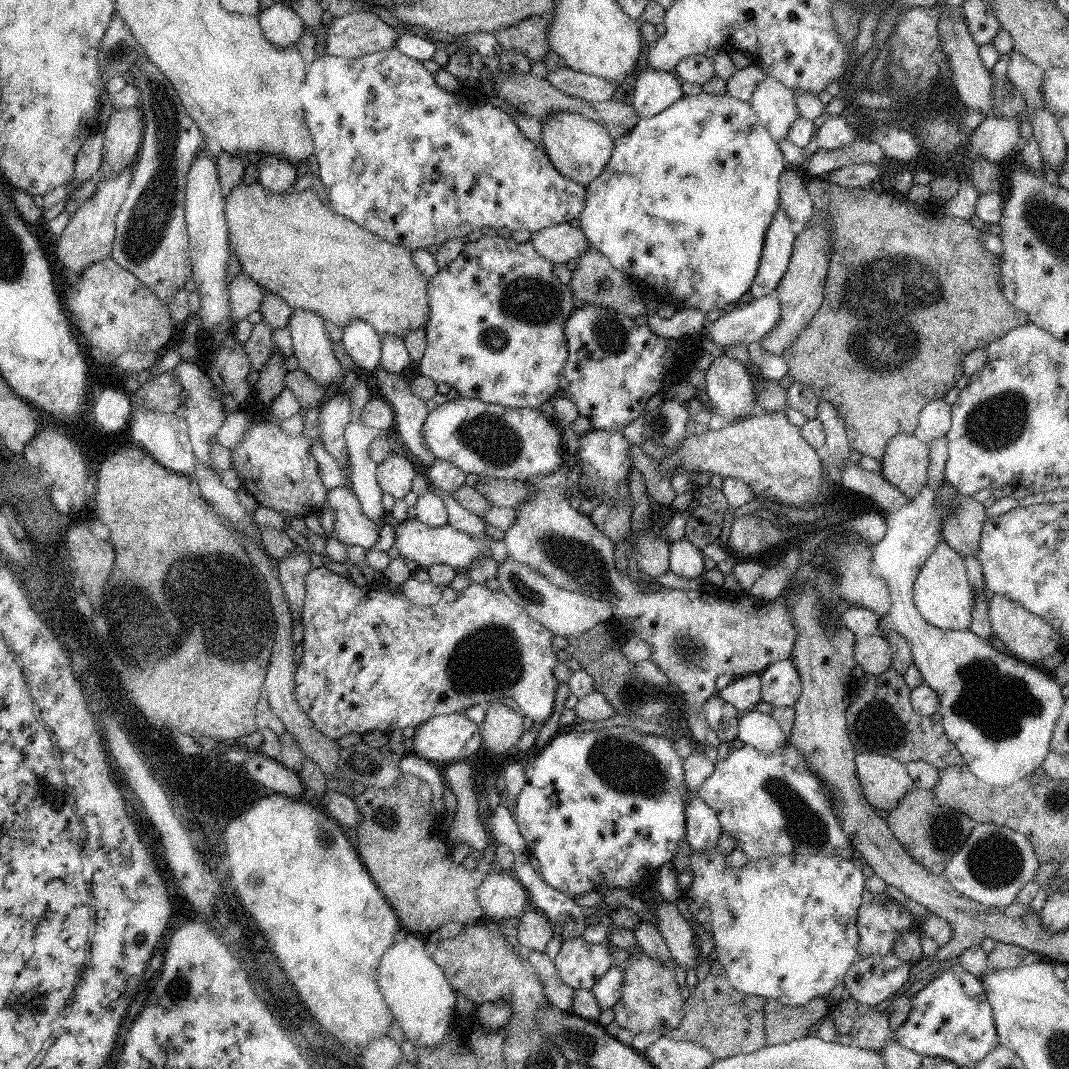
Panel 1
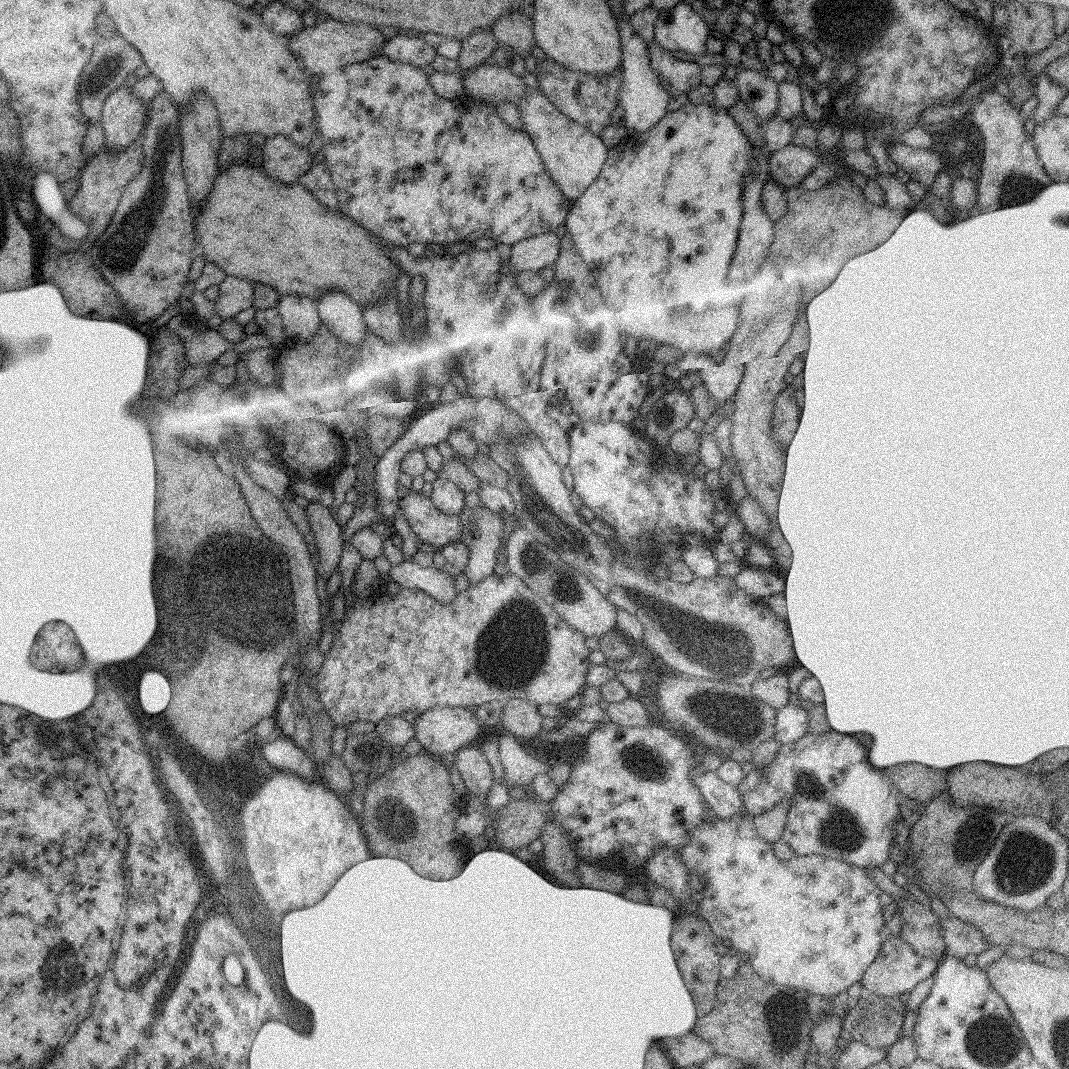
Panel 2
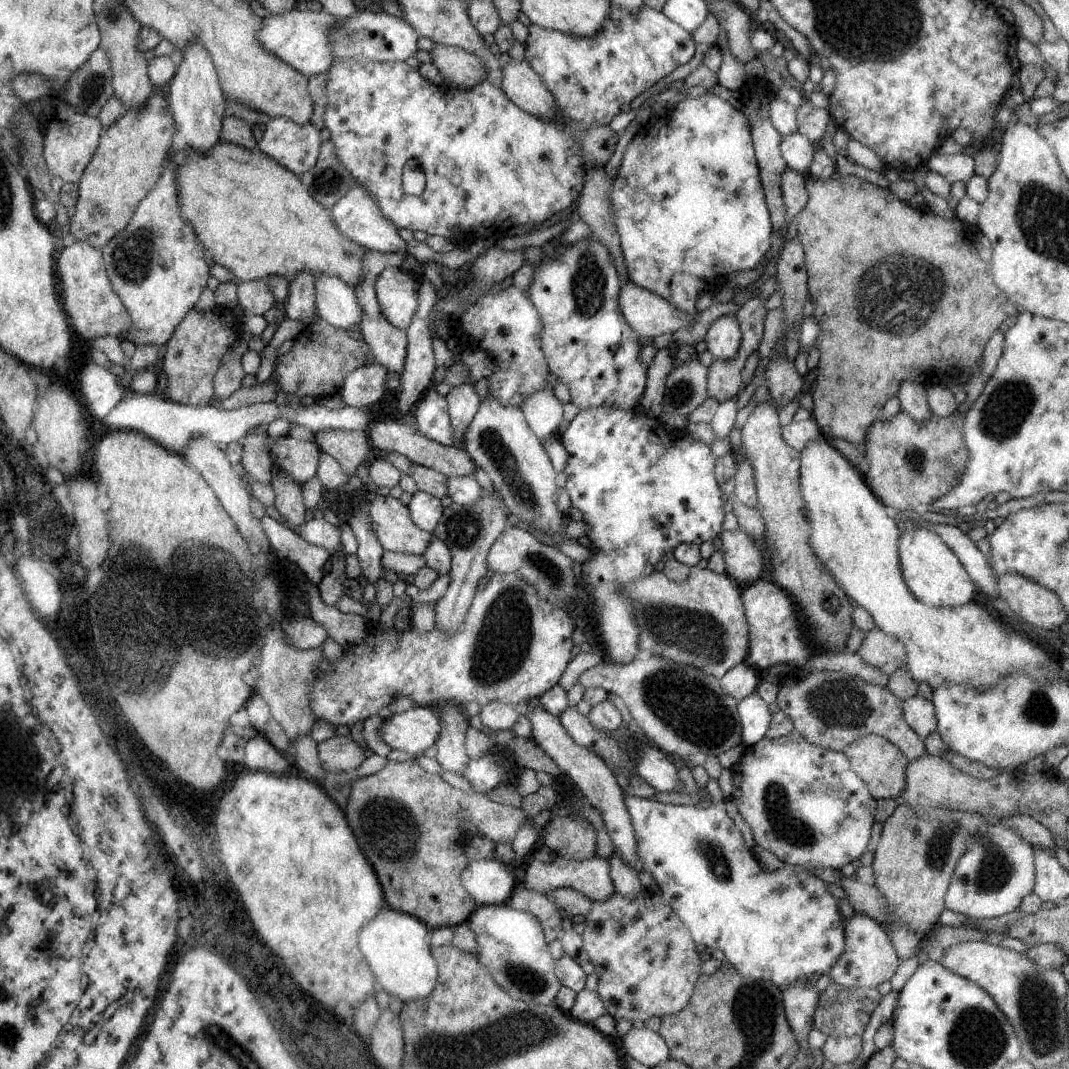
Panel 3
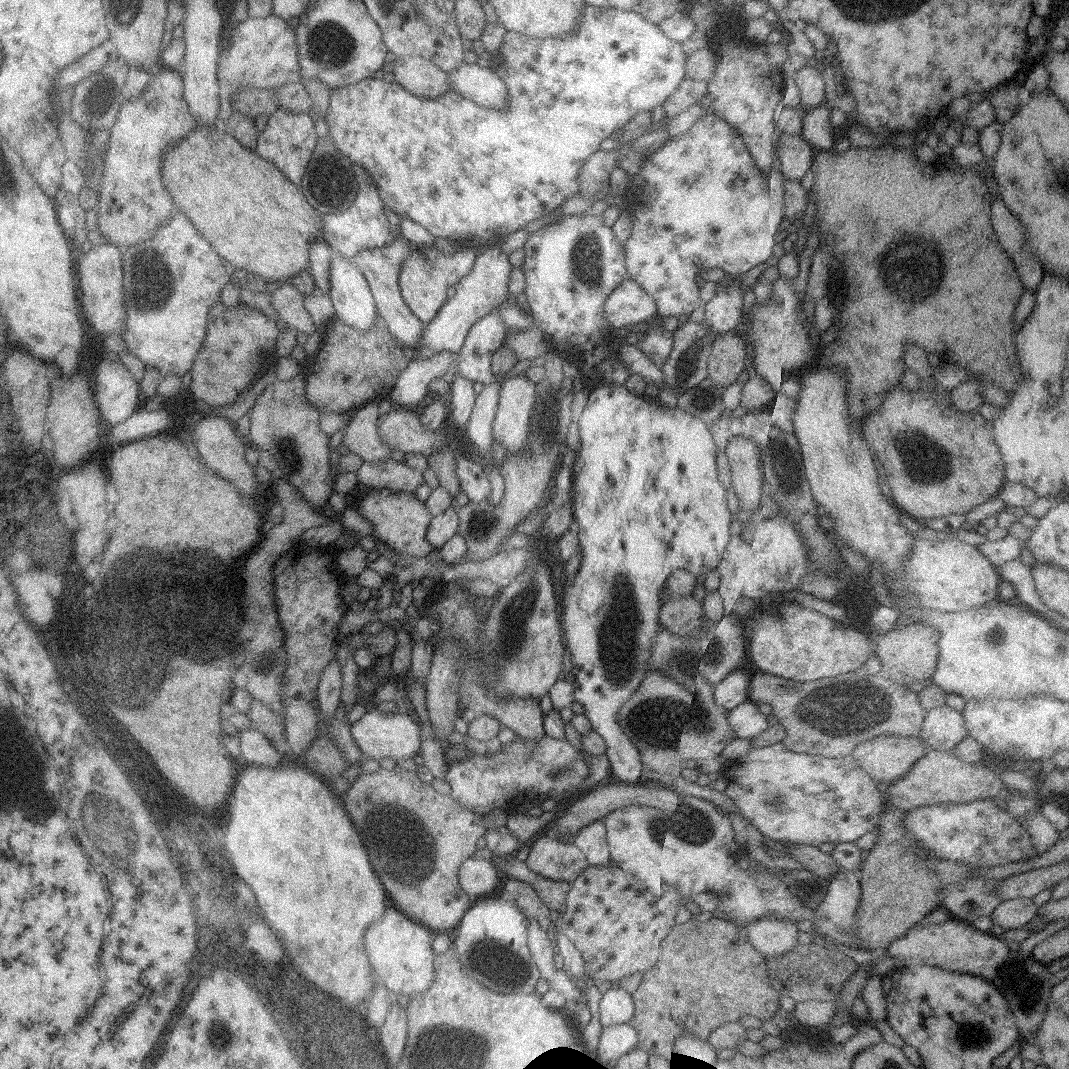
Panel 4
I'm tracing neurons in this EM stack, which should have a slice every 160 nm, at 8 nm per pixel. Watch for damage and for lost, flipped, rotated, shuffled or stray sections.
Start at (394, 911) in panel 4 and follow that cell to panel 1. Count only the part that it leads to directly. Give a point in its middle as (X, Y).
(420, 995)

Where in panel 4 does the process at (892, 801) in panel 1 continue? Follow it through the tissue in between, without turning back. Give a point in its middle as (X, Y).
(890, 757)

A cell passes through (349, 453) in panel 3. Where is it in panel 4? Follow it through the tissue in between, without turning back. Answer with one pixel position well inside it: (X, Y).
(363, 437)

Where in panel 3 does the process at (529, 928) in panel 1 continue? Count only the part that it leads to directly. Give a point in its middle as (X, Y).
(526, 899)

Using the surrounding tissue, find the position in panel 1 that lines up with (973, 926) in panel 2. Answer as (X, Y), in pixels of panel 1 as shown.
(949, 922)

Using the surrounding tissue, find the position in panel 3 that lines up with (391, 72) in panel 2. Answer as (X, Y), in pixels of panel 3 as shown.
(385, 65)

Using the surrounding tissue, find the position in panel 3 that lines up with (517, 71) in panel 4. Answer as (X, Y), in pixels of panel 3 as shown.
(534, 52)

